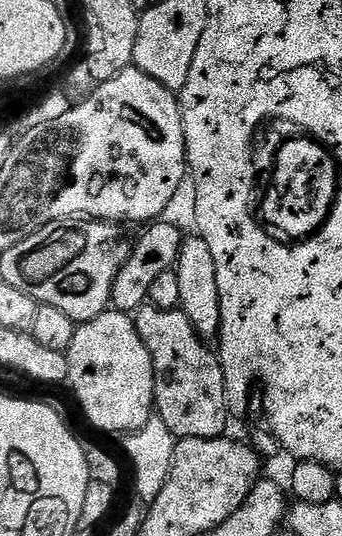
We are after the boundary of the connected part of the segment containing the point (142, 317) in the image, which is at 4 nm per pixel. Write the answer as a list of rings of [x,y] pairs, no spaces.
[[[150,303],[135,310],[134,314],[137,335],[141,335],[141,343],[149,347],[149,355],[153,359],[153,375],[155,376],[155,413],[158,420],[165,423],[168,434],[172,438],[213,439],[222,437],[228,432],[227,420],[227,375],[221,367],[216,350],[211,349],[206,340],[185,319],[182,309],[158,309]]]

